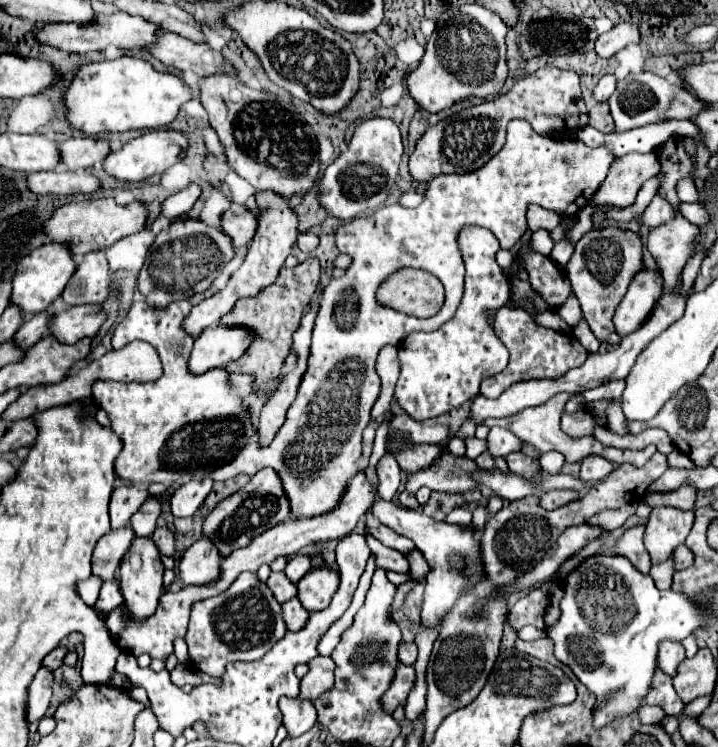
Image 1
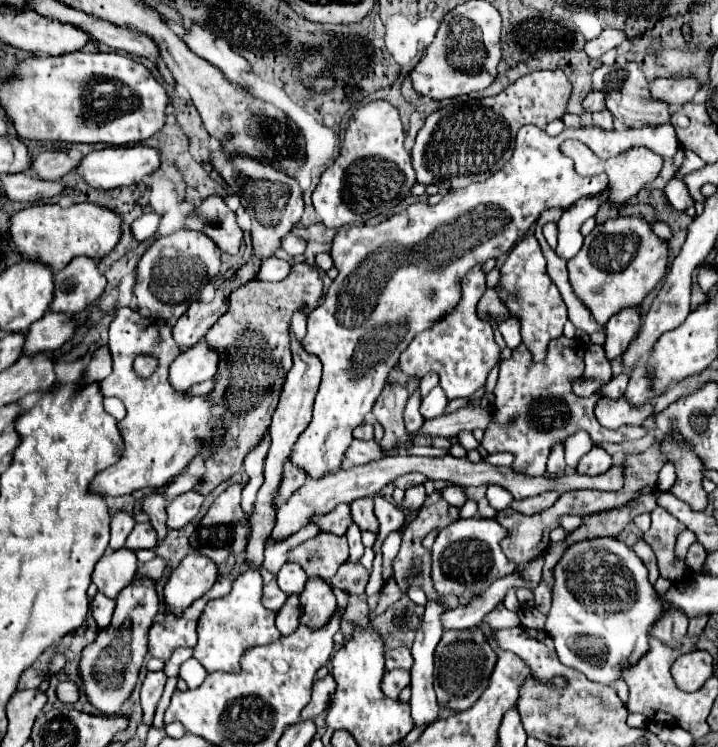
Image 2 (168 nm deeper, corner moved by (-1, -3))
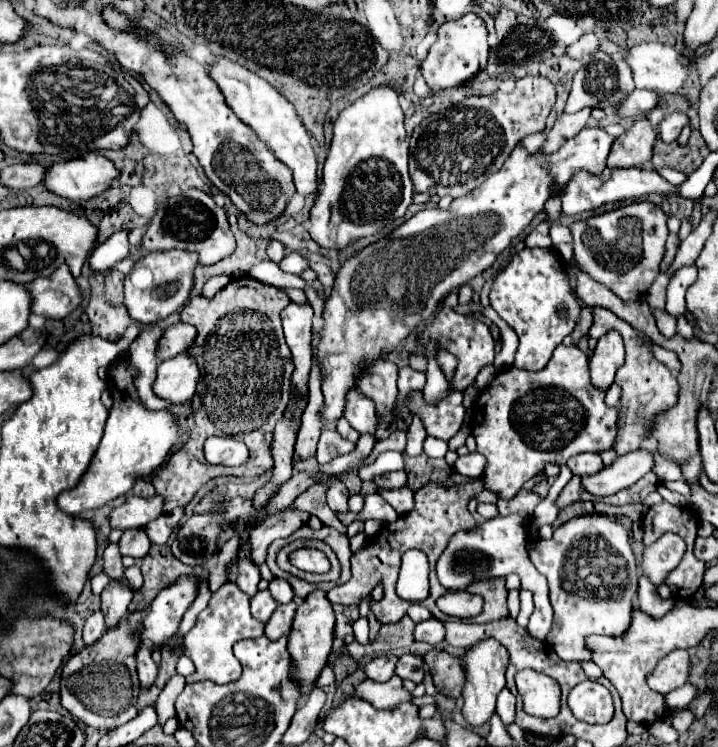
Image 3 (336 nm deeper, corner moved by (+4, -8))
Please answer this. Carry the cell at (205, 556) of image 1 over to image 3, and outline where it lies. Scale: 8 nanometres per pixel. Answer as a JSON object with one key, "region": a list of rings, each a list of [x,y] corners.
{"region":[[[197,578],[177,580],[177,584],[163,588],[151,602],[149,612],[143,620],[143,640],[149,640],[157,646],[165,644],[165,640],[169,640],[179,630],[183,614],[197,596],[197,588]]]}

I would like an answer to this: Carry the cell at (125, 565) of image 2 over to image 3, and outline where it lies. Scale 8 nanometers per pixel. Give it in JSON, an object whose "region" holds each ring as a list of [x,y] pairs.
{"region":[[[109,584],[101,594],[101,612],[105,616],[107,630],[115,628],[127,614],[129,614],[129,602],[133,592],[125,584]]]}

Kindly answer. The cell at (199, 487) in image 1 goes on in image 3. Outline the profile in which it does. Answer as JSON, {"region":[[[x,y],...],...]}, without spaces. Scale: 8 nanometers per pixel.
{"region":[[[175,508],[169,514],[161,514],[157,520],[149,522],[149,526],[145,526],[145,534],[153,544],[165,544],[175,526],[181,522],[181,518],[183,518],[183,508]]]}

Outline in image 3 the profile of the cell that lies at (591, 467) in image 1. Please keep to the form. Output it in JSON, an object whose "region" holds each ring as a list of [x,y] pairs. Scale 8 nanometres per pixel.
{"region":[[[585,452],[585,454],[577,454],[573,458],[567,460],[567,466],[573,474],[577,476],[593,476],[597,472],[601,472],[603,468],[603,460],[597,452]]]}

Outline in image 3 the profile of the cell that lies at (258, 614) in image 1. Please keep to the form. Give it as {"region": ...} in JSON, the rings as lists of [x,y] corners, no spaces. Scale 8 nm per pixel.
{"region":[[[233,582],[223,584],[209,600],[209,606],[199,614],[195,626],[185,634],[185,656],[195,664],[195,672],[186,677],[186,683],[209,680],[227,684],[241,676],[241,664],[233,656],[233,644],[245,638],[263,636],[263,624],[249,612],[249,596],[245,596]]]}

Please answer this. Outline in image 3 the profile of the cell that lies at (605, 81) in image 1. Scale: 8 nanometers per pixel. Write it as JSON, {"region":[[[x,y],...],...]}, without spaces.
{"region":[[[583,108],[583,110],[579,110],[579,112],[575,112],[575,114],[561,114],[559,118],[557,118],[557,122],[553,124],[553,128],[547,132],[547,138],[545,138],[545,144],[543,144],[543,148],[541,148],[541,152],[547,156],[547,154],[553,154],[553,152],[557,152],[569,138],[573,138],[575,134],[579,134],[583,128],[585,128],[585,124],[587,124],[587,120],[589,120],[589,112],[591,112],[591,108]]]}

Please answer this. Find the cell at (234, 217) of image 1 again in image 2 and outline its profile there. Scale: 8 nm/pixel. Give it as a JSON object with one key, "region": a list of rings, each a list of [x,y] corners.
{"region":[[[216,195],[204,199],[202,205],[190,213],[186,227],[202,231],[228,255],[236,255],[242,245],[244,233],[236,223],[236,213],[228,209],[222,197]]]}

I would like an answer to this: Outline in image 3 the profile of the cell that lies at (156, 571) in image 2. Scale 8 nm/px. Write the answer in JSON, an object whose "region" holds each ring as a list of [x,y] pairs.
{"region":[[[139,566],[125,568],[125,578],[127,578],[127,582],[131,584],[131,588],[133,588],[133,590],[137,590],[137,588],[143,584],[143,576],[141,576],[141,570],[139,570]]]}

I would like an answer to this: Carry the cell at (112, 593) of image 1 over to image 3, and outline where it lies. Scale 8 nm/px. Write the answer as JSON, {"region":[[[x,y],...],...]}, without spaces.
{"region":[[[95,612],[93,616],[89,616],[89,618],[87,618],[85,628],[83,628],[83,642],[85,642],[85,646],[95,644],[95,642],[101,638],[101,634],[103,634],[103,632],[105,632],[103,616],[101,616],[101,612]]]}

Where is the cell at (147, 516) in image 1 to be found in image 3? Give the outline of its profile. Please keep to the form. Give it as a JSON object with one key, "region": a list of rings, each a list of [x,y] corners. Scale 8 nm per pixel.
{"region":[[[135,528],[121,534],[121,540],[119,540],[121,556],[131,556],[135,560],[141,560],[149,552],[149,548],[151,548],[151,542],[145,536],[145,530]]]}

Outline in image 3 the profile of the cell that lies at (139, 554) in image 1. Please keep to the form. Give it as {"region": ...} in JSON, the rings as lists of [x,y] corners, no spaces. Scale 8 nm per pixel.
{"region":[[[139,612],[129,614],[117,628],[113,628],[113,632],[105,632],[97,644],[85,646],[63,666],[59,690],[61,706],[83,724],[111,730],[137,716],[135,704],[139,694],[139,680],[135,668],[135,652],[141,634],[139,618]]]}

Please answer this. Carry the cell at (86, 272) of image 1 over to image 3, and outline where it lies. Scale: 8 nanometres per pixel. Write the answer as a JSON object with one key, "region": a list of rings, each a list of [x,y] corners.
{"region":[[[59,266],[57,272],[53,272],[47,278],[33,280],[31,284],[27,284],[27,290],[31,294],[31,312],[33,312],[29,316],[28,326],[34,330],[43,329],[46,318],[55,320],[65,318],[83,300],[75,278],[65,266]]]}

